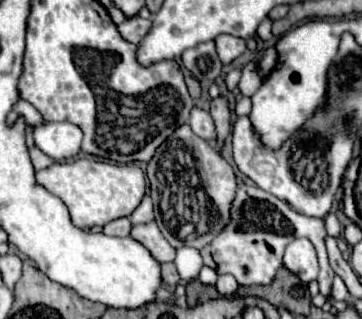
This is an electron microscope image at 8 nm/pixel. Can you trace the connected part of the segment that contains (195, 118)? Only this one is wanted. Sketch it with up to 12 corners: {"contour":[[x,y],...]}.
{"contour":[[192,109],[188,125],[204,141],[214,141],[214,119]]}

